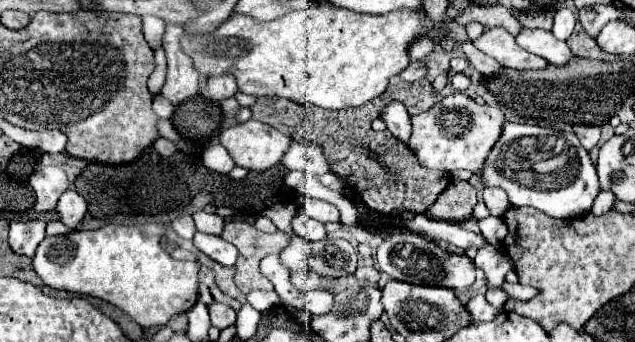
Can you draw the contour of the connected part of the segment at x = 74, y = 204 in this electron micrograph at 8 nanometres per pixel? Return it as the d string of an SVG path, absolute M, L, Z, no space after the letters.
M67 190L67 192L63 192L63 196L59 198L57 212L61 214L61 222L63 222L67 228L76 228L77 224L83 220L85 212L87 212L87 200L85 200L79 192Z

